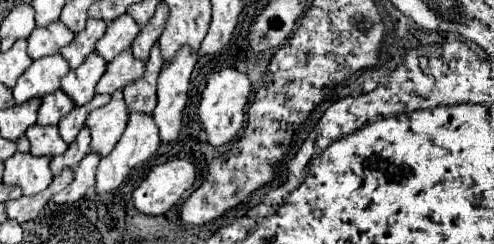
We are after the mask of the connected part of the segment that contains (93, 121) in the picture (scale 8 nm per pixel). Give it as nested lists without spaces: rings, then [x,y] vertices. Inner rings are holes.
[[[114,92],[112,100],[106,106],[96,108],[96,112],[90,112],[86,120],[86,124],[92,130],[90,148],[100,156],[110,154],[116,142],[120,140],[126,122],[128,122],[128,110],[124,104],[124,96],[122,92]]]

